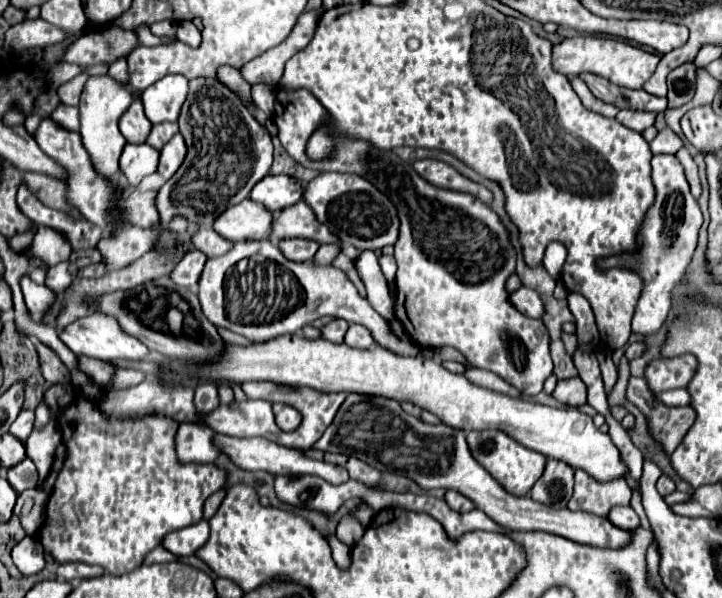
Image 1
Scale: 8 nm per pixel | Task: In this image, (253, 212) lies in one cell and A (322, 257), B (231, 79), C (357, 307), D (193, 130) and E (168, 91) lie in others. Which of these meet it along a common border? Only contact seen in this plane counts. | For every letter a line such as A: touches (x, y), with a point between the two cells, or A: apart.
A: apart
B: apart
C: touches (250, 240)
D: touches (226, 208)
E: apart

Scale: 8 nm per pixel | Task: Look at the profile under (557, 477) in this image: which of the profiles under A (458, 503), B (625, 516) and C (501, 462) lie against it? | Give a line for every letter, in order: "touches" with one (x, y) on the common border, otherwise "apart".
A: apart
B: apart
C: touches (538, 478)

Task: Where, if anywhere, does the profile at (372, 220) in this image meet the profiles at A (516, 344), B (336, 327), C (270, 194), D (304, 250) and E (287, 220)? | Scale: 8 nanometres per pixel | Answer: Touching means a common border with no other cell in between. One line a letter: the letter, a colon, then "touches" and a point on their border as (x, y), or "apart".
A: touches (378, 189)
B: apart
C: touches (303, 191)
D: apart
E: touches (322, 222)

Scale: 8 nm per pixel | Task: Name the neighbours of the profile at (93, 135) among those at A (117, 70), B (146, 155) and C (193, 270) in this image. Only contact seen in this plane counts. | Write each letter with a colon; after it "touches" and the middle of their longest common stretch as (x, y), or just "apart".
A: touches (117, 81)
B: touches (120, 168)
C: apart

